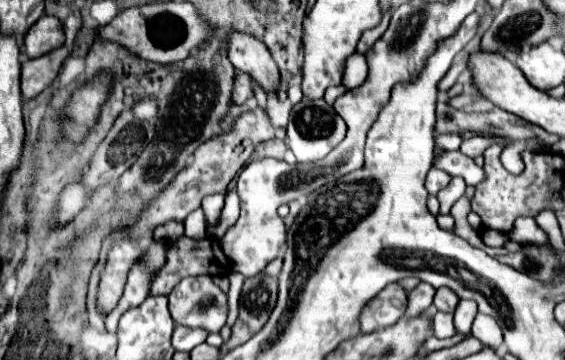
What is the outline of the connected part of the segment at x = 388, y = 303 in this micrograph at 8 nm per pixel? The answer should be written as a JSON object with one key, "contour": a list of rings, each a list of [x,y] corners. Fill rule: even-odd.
{"contour":[[[400,283],[388,285],[364,307],[360,315],[362,333],[370,333],[394,325],[404,315],[406,305],[408,305],[408,295],[402,289],[402,285]]]}

